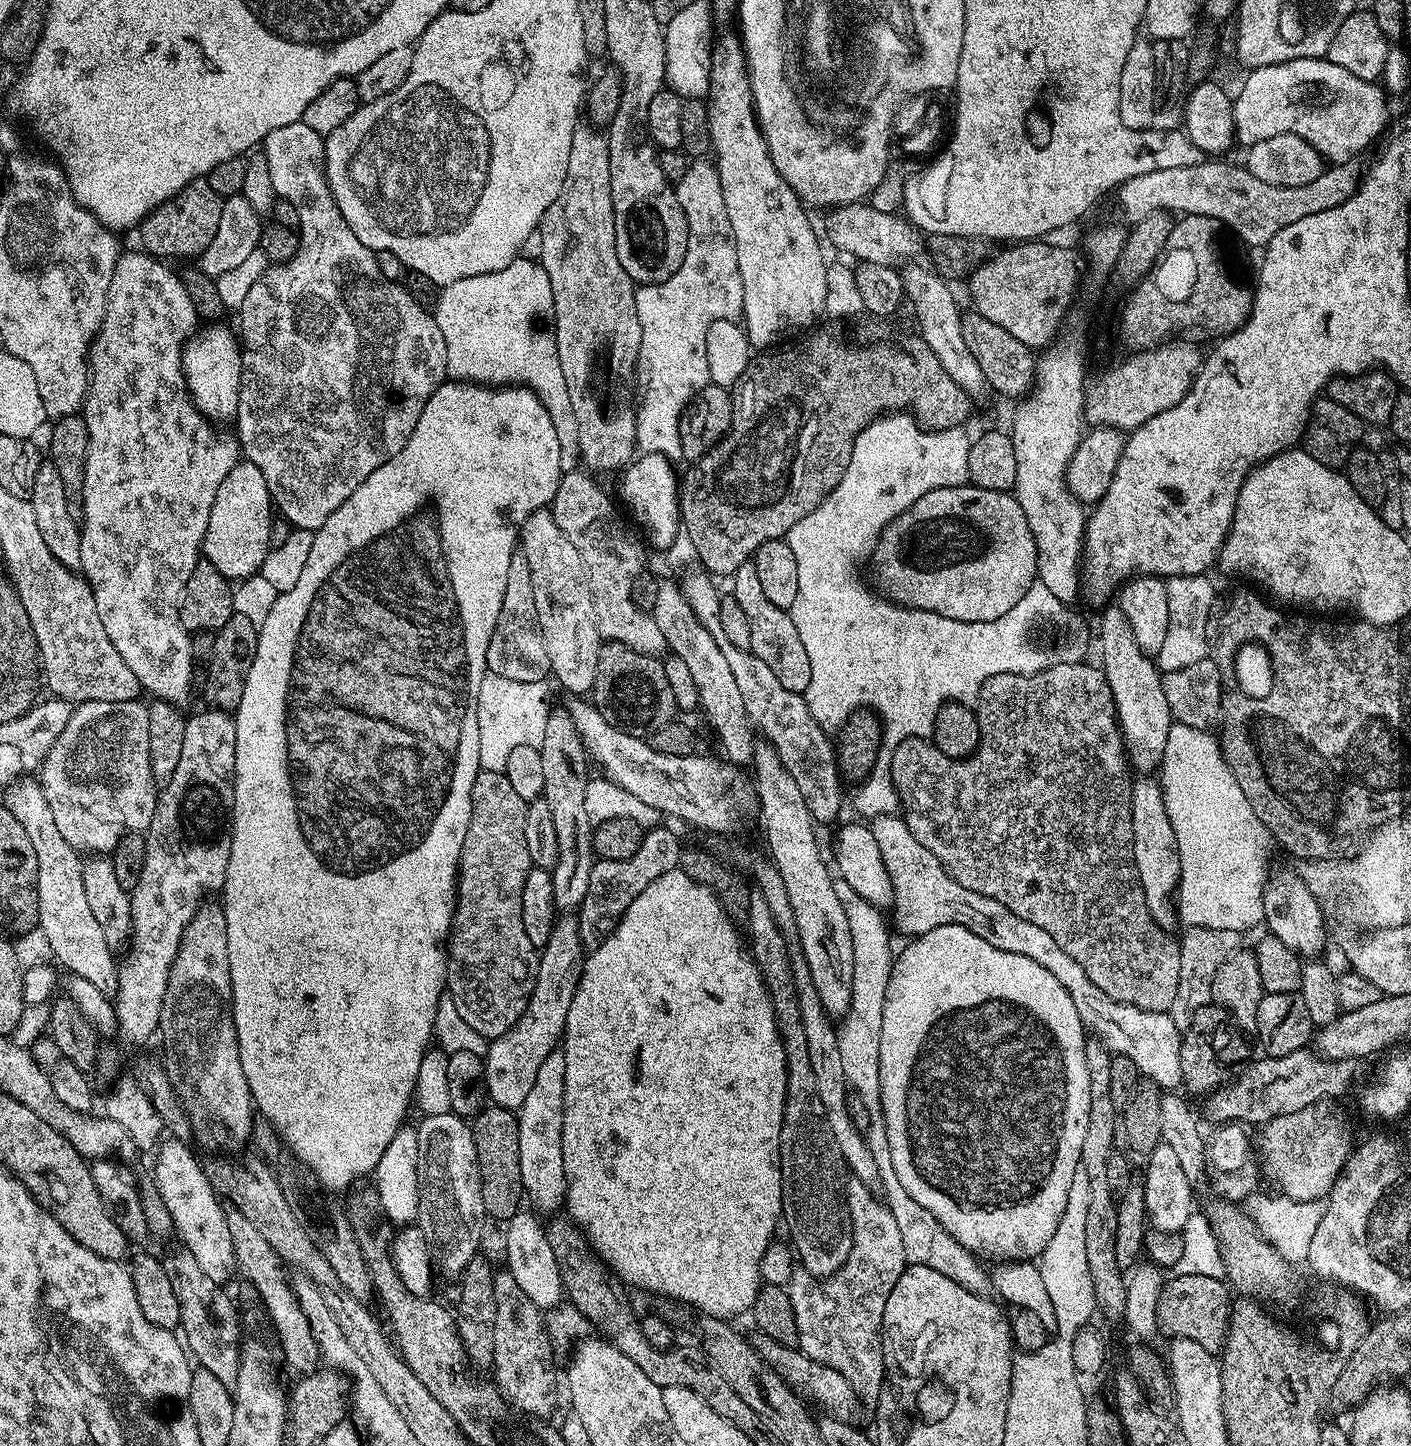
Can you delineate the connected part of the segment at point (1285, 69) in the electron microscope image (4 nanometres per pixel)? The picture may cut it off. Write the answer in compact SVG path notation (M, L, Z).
M1311 56L1290 62L1278 62L1253 68L1247 75L1244 80L1244 93L1240 97L1237 95L1232 105L1236 140L1244 143L1244 146L1274 138L1274 134L1298 134L1303 140L1310 142L1310 146L1314 146L1314 150L1318 150L1329 165L1345 164L1357 159L1361 155L1359 152L1366 151L1372 143L1375 145L1389 127L1389 97L1383 87L1379 83L1350 74L1350 70L1342 70L1342 66L1334 66L1334 62L1326 58Z

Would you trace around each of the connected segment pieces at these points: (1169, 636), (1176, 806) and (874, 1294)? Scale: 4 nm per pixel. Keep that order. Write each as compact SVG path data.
M1207 575L1202 576L1169 576L1166 580L1166 603L1170 605L1170 623L1166 629L1166 638L1162 642L1162 650L1154 657L1157 668L1161 673L1182 670L1186 666L1194 666L1194 662L1205 659L1209 655L1206 622L1210 618L1212 603L1218 598L1218 591L1208 581Z
M1173 723L1166 738L1164 763L1158 779L1164 790L1166 814L1170 814L1170 826L1174 826L1180 855L1180 886L1175 894L1179 919L1194 928L1247 933L1247 928L1264 919L1263 892L1270 875L1270 833L1254 814L1246 794L1242 794L1242 786L1238 786L1230 766L1224 761L1219 739L1212 732Z
M853 1179L848 1186L848 1209L852 1215L852 1249L846 1258L846 1262L832 1276L817 1279L810 1273L797 1270L792 1273L792 1281L786 1285L788 1297L790 1298L790 1306L794 1306L794 1324L798 1326L799 1349L805 1352L814 1362L822 1362L826 1366L830 1366L830 1370L838 1370L838 1374L842 1374L842 1378L846 1378L846 1382L850 1382L850 1386L854 1390L857 1401L861 1405L864 1404L868 1410L875 1409L876 1403L880 1401L880 1395L884 1389L884 1331L882 1330L882 1314L886 1310L886 1298L890 1298L890 1290L894 1290L894 1282L898 1282L898 1278L902 1278L906 1267L904 1251L902 1250L902 1233L898 1231L898 1222L894 1222L894 1214L890 1214L885 1202L879 1195L872 1193L873 1189L862 1183L860 1180Z

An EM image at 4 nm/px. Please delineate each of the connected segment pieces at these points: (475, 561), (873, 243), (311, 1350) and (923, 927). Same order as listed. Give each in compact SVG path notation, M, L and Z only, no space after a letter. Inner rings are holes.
M449 379L440 384L438 390L434 390L434 394L430 394L430 398L424 404L422 418L418 418L418 426L414 426L414 434L410 434L406 446L402 446L402 450L398 450L398 454L394 454L390 462L378 466L378 470L374 470L374 474L370 474L370 478L366 478L366 482L362 482L362 486L358 486L358 490L354 490L354 494L350 494L350 498L346 498L346 502L342 502L342 506L338 506L338 510L330 514L330 518L326 518L324 525L316 529L314 546L310 546L310 558L306 558L306 567L302 569L302 574L298 574L298 583L291 590L279 593L274 606L270 607L270 612L266 615L266 620L258 627L254 662L250 666L250 674L246 678L240 704L234 709L236 778L232 785L232 841L230 862L226 866L226 878L222 889L222 907L226 914L226 954L230 962L232 983L232 1021L236 1027L242 1070L248 1079L255 1111L259 1115L260 1112L264 1115L261 1117L270 1122L279 1134L281 1145L287 1151L289 1148L296 1155L293 1157L305 1168L309 1168L321 1189L329 1193L343 1193L355 1185L352 1184L355 1180L374 1172L382 1152L405 1123L404 1115L408 1112L408 1104L410 1108L410 1101L416 1089L418 1066L422 1066L422 1058L434 1040L435 1011L438 1008L440 993L445 991L448 979L448 958L445 948L448 934L452 930L452 916L456 912L456 882L460 875L462 842L466 842L466 826L470 826L474 778L482 770L478 758L478 686L482 686L482 678L486 671L486 650L490 646L490 638L494 634L494 626L502 610L502 594L506 594L506 574L510 571L510 558L518 550L517 525L512 525L511 518L504 512L527 514L551 505L560 485L561 475L558 430L554 430L554 422L550 422L546 406L532 389L523 386L469 384L463 380Z
M870 202L841 204L829 211L824 220L823 235L840 252L853 256L853 261L866 264L903 265L917 259L922 252L922 236L903 215L874 210Z
M225 1207L224 1214L226 1227L230 1230L230 1242L234 1244L237 1269L241 1273L245 1272L260 1294L264 1308L268 1311L277 1334L280 1335L280 1344L284 1347L285 1358L300 1368L306 1367L311 1362L312 1356L314 1360L317 1355L316 1344L312 1341L312 1331L306 1322L306 1314L302 1314L299 1302L296 1301L295 1296L290 1294L289 1281L287 1279L284 1281L280 1277L282 1264L276 1251L272 1249L270 1242L266 1242L266 1238L262 1238L262 1234L258 1234L257 1228L248 1221L246 1214L239 1207Z
M899 815L875 817L870 827L893 883L890 914L896 919L898 931L905 932L908 938L915 938L938 926L966 926L966 930L978 934L978 938L986 938L990 946L998 946L998 950L1034 958L1038 966L1050 970L1050 974L1062 982L1085 1029L1097 1036L1109 1052L1130 1058L1130 1062L1138 1066L1141 1077L1153 1080L1161 1089L1176 1090L1183 1085L1180 1061L1182 1030L1176 1025L1176 1017L1171 1011L1142 1010L1133 1004L1123 1004L1110 998L1106 990L1098 990L1098 986L1090 982L1086 970L1082 970L1082 966L1078 966L1078 962L1074 962L1074 958L1070 958L1070 954L1066 954L1066 950L1062 950L1062 946L1058 946L1046 930L1034 926L1034 922L1018 918L1018 914L1014 914L1014 910L1006 910L1002 902L986 898L959 884L944 869L942 862L938 862L938 858L934 858L934 854L930 854L930 850L926 850L914 834L910 834L907 822Z

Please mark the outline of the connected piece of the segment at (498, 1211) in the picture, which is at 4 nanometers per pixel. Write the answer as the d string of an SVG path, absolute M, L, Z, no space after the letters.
M485 1106L471 1117L470 1127L474 1146L478 1150L478 1166L482 1182L482 1202L489 1217L497 1216L500 1222L507 1222L515 1212L521 1211L520 1199L526 1193L522 1186L522 1170L518 1158L517 1113L511 1108Z

